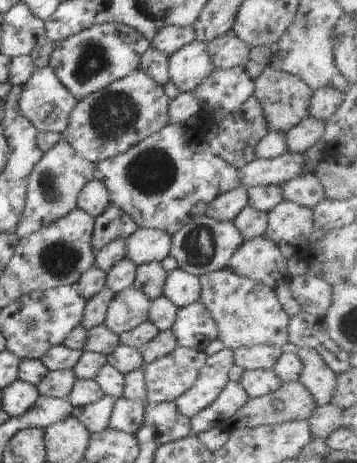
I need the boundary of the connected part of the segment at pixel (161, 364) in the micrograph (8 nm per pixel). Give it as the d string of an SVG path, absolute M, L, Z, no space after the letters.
M177 346L170 354L144 364L149 402L170 402L194 386L208 356L204 351Z

